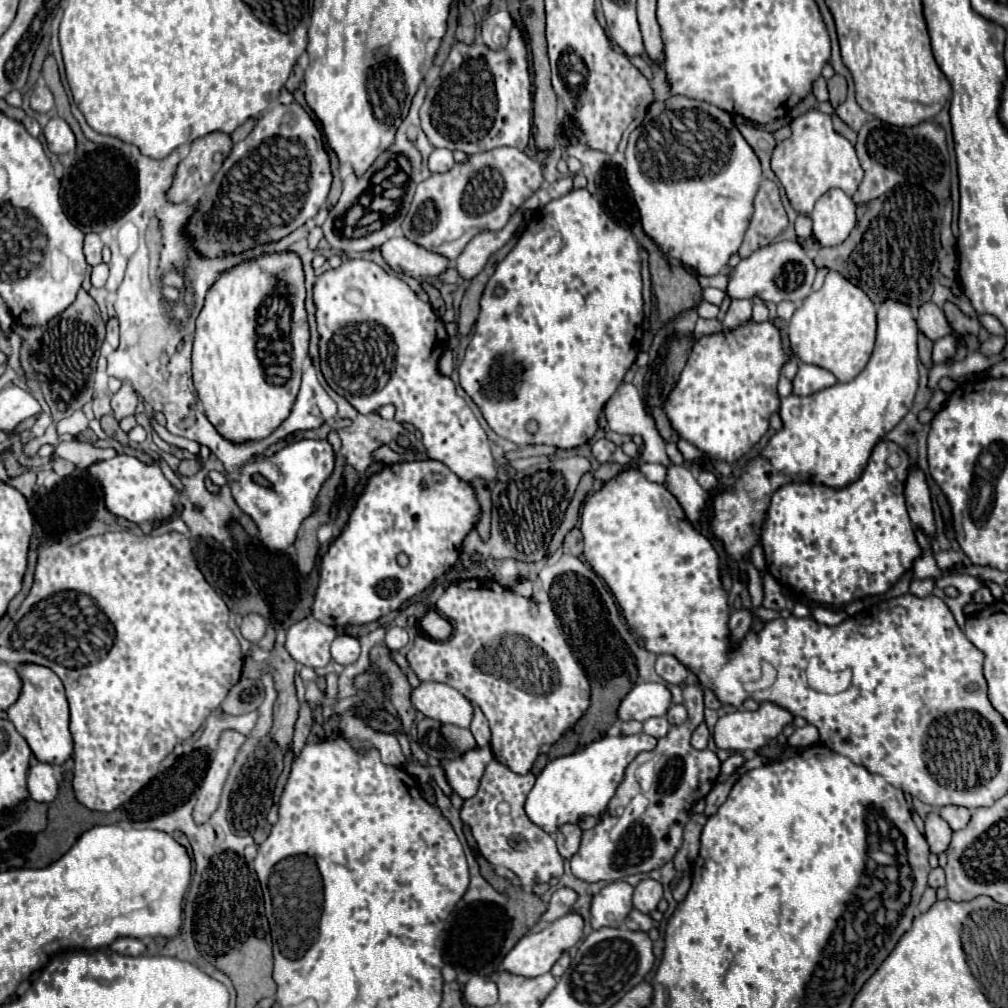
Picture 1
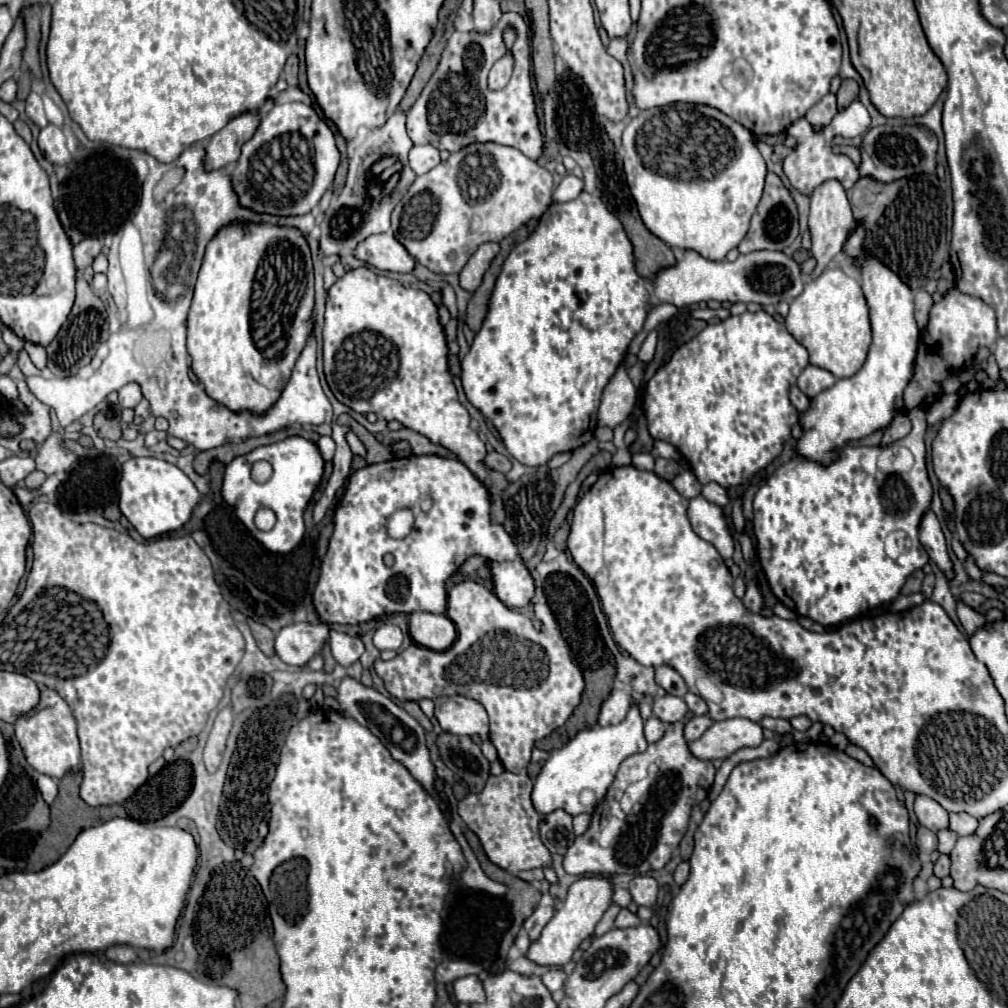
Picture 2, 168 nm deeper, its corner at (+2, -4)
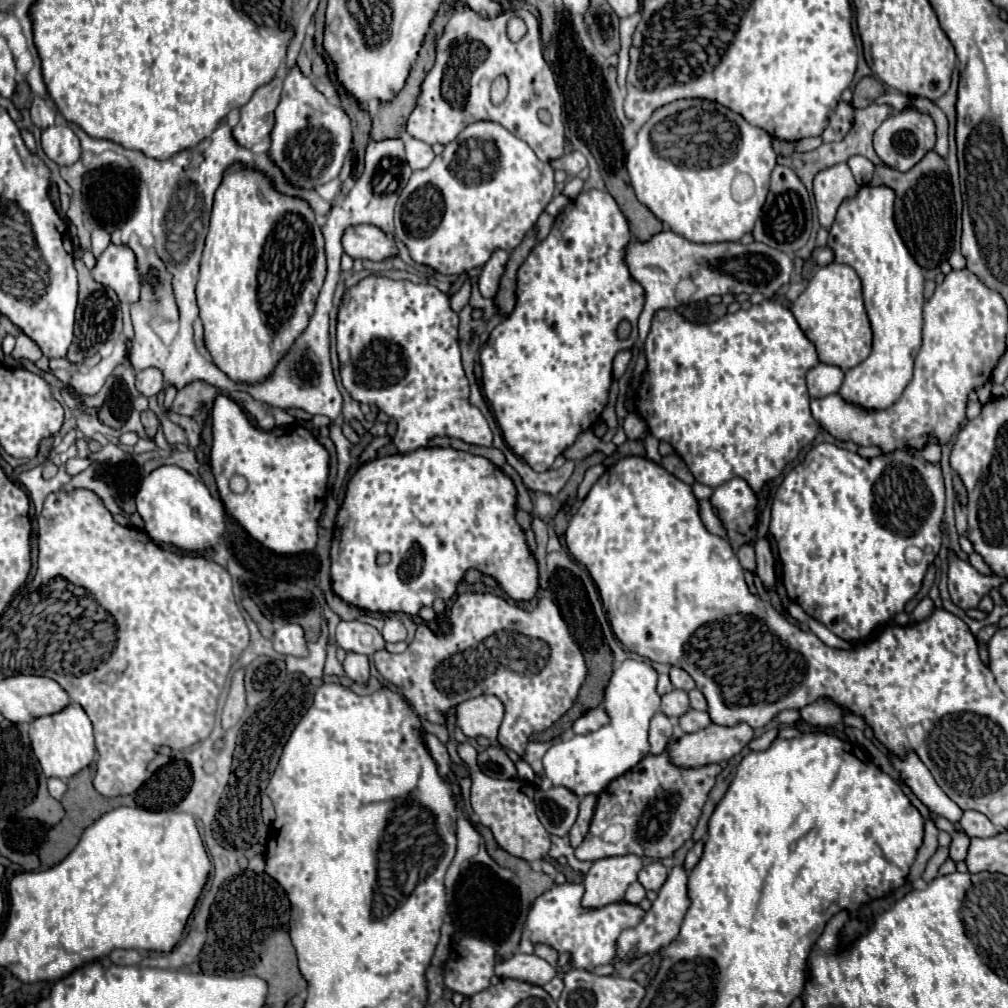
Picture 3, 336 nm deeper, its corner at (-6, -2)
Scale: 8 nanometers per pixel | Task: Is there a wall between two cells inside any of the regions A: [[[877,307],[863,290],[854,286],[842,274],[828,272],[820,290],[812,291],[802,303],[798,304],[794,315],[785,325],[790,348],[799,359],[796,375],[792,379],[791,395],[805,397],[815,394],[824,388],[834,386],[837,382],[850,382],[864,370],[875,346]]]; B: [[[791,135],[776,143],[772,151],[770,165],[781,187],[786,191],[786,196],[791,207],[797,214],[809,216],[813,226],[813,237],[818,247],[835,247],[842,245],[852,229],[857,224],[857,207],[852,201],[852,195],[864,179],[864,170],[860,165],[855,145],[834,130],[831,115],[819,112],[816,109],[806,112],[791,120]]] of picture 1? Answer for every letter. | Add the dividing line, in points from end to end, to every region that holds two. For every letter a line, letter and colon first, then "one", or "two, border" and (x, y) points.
A: two, border (799, 361), (819, 365), (827, 369), (837, 381)
B: two, border (851, 197), (839, 187), (831, 187), (815, 202), (809, 215)

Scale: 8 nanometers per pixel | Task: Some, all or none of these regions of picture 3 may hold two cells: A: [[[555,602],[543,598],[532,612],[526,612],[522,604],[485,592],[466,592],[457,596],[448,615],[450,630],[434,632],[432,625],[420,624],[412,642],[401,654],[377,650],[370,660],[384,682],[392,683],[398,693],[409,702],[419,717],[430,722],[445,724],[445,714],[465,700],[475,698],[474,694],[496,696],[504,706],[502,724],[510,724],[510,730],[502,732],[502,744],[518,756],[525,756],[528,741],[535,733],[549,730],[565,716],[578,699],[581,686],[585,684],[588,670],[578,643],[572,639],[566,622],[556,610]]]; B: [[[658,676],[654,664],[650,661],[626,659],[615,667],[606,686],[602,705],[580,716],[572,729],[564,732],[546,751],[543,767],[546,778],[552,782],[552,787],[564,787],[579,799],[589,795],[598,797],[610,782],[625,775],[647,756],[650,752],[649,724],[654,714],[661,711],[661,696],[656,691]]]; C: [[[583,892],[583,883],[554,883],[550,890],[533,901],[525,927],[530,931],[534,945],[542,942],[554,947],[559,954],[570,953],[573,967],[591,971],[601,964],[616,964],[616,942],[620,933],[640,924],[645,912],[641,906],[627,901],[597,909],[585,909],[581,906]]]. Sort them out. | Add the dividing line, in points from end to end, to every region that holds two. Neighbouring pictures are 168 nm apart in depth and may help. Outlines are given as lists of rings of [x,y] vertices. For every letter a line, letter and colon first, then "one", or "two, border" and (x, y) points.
A: one
B: two, border (603, 705), (609, 717), (607, 724), (587, 733), (581, 734), (571, 730)
C: one

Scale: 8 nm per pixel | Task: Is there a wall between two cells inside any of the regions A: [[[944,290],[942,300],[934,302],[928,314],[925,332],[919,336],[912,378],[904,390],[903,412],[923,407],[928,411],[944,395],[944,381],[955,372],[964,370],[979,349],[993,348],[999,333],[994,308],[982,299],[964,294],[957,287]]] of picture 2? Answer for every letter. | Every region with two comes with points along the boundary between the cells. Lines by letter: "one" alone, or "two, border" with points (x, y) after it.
A: one

